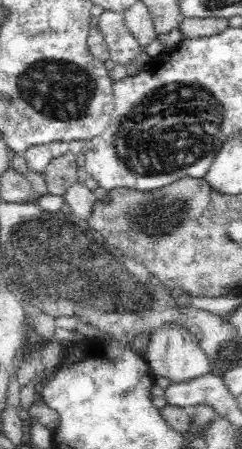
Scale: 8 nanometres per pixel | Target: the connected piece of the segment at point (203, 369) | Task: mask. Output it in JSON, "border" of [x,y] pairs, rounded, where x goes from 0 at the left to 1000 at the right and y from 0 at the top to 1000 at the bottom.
{"border":[[[744,713],[669,722],[636,737],[616,755],[595,791],[640,837],[669,835],[669,840],[694,840],[719,853],[785,849],[884,824],[872,800],[835,780],[835,771],[818,764],[810,748],[777,728],[752,728]]]}

